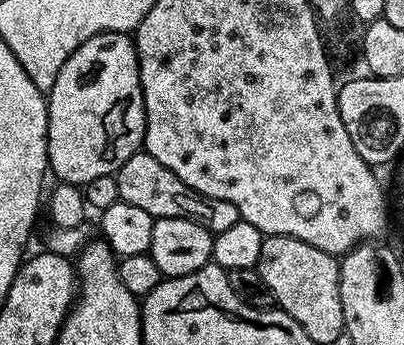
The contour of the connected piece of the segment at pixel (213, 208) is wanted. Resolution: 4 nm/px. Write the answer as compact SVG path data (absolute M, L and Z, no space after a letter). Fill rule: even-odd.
M142 149L136 151L119 170L117 170L117 184L119 185L119 200L127 205L135 205L151 213L154 219L166 219L167 217L183 217L194 219L196 223L203 224L214 235L223 233L223 229L231 229L231 225L242 222L239 209L231 205L231 201L219 201L208 199L195 189L191 189L167 165L155 161L149 152Z

